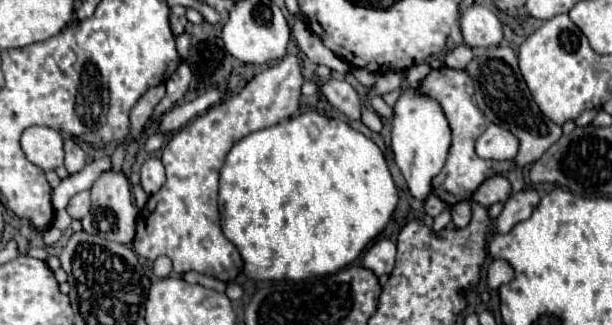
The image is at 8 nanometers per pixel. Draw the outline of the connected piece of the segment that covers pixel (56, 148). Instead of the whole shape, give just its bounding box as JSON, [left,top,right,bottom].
[21,126,63,172]

